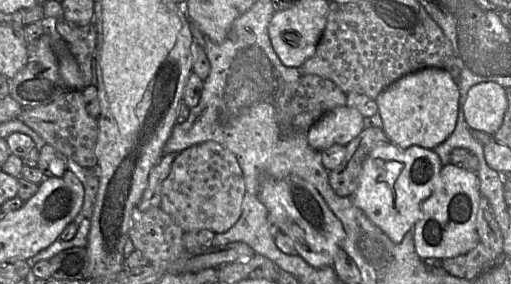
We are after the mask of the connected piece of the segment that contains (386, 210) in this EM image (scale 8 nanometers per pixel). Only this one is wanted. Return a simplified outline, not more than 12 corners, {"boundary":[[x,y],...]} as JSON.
{"boundary":[[387,142],[365,159],[352,201],[398,244],[443,165]]}

